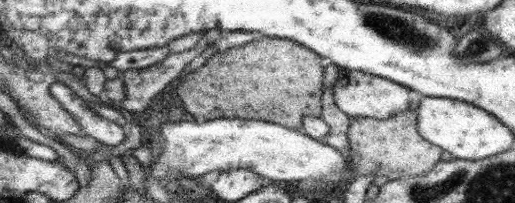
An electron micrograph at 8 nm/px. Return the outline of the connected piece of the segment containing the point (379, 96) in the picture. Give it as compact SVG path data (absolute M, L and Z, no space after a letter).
M349 69L335 84L336 105L352 118L366 117L388 120L398 113L409 111L410 89L395 81L373 76L371 73Z

